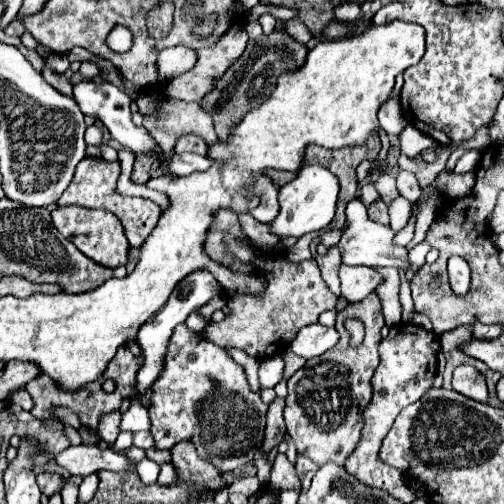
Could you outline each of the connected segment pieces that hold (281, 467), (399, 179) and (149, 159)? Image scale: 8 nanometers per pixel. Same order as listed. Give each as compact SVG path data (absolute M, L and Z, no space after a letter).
M278 454L276 460L274 460L274 466L272 466L272 474L270 474L270 482L268 482L268 490L288 490L288 488L294 488L294 486L300 486L300 480L296 476L296 470L294 466L288 462L286 454Z
M398 170L398 174L396 174L396 188L410 202L416 202L420 198L420 186L418 186L418 182L416 182L412 172Z
M154 154L136 156L134 172L132 172L132 182L144 184L144 182L154 174L154 170L156 170L158 166L160 166L160 160L158 160L158 156L154 156Z

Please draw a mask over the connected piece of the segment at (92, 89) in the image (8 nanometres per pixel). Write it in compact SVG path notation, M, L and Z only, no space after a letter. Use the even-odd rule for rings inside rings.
M82 80L78 84L74 84L74 100L78 102L82 114L86 116L94 116L96 120L100 120L110 136L114 140L118 140L126 150L134 152L134 154L148 154L148 152L154 152L154 148L160 152L160 160L164 158L160 146L156 144L156 140L148 134L148 130L144 126L134 126L132 120L130 120L130 98L120 90L116 88L114 84L108 84L108 82L94 82L94 80Z

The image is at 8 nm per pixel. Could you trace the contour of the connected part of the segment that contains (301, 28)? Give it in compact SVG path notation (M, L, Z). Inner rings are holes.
M288 20L288 28L286 28L286 32L288 32L294 40L298 40L300 44L306 44L306 42L312 38L310 30L308 30L302 22L298 22L298 20Z

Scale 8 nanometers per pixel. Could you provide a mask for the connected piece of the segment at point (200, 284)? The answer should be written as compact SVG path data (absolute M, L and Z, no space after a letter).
M204 270L192 272L192 274L188 274L184 280L180 280L180 284L176 284L176 288L172 290L172 296L168 298L168 304L154 316L152 322L144 324L144 328L140 328L140 332L138 332L138 336L136 336L136 342L138 342L138 346L140 346L142 352L144 352L144 366L142 366L140 372L138 372L138 392L148 390L148 388L156 382L156 378L160 376L160 372L162 372L162 368L164 368L166 346L168 346L168 340L170 340L170 334L172 334L174 326L182 324L182 322L188 318L190 312L198 310L200 306L204 306L210 298L218 296L220 292L222 292L222 288L220 288L218 280L216 280L210 272L204 272Z

